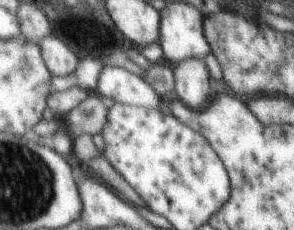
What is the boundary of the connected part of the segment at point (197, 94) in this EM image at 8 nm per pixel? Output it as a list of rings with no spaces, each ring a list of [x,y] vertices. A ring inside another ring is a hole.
[[[184,59],[175,66],[173,72],[174,91],[178,99],[190,108],[202,108],[211,91],[211,79],[205,59]]]

